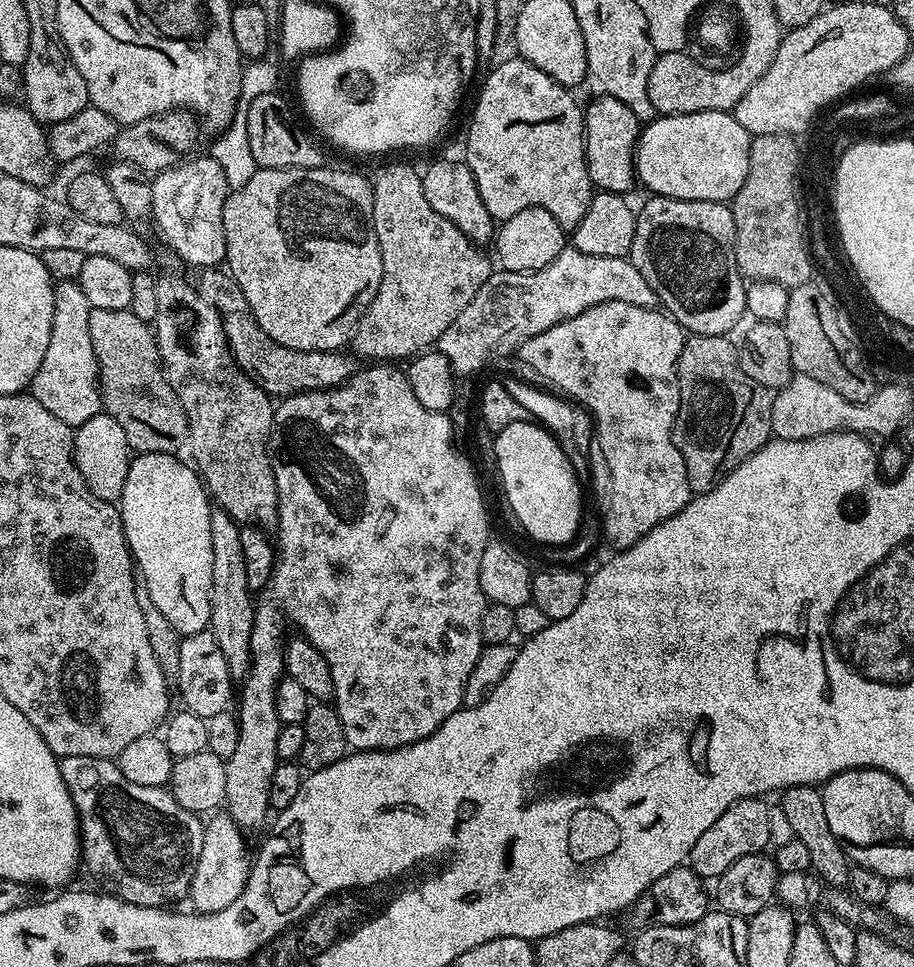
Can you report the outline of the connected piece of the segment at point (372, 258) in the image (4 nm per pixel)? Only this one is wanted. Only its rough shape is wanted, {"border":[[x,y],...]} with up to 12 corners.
{"border":[[257,168],[222,206],[262,330],[335,352],[382,282],[360,172]]}

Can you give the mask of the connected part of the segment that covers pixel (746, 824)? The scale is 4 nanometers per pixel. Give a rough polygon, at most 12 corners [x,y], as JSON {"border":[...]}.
{"border":[[734,802],[692,844],[687,863],[721,876],[769,847],[769,805]]}

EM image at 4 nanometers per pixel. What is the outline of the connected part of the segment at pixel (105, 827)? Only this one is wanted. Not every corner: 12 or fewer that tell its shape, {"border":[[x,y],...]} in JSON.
{"border":[[61,756],[107,895],[183,901],[205,821],[112,760]]}

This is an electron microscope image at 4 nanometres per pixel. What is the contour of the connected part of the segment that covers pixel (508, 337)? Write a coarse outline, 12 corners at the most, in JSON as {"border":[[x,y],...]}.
{"border":[[628,256],[493,271],[442,330],[463,378],[590,306],[656,308]]}

